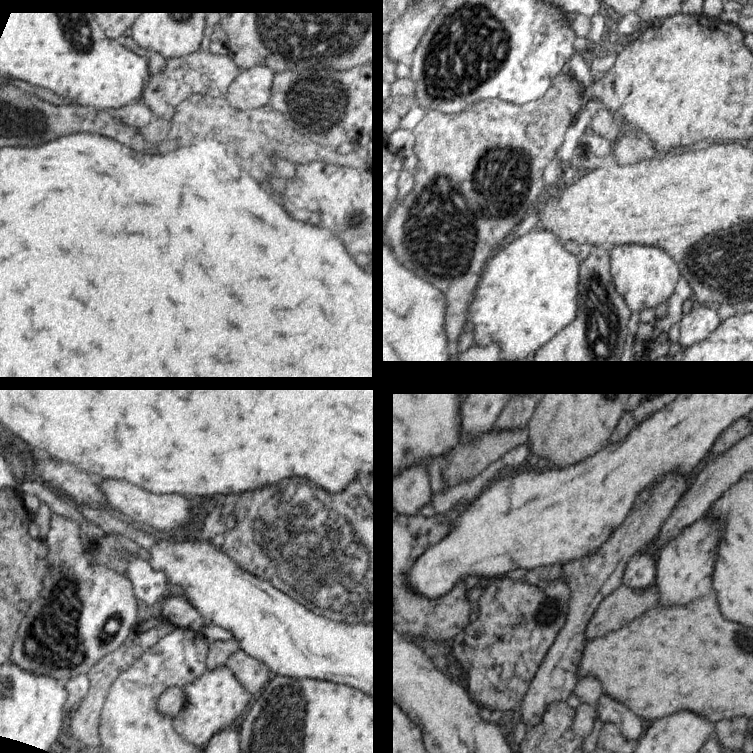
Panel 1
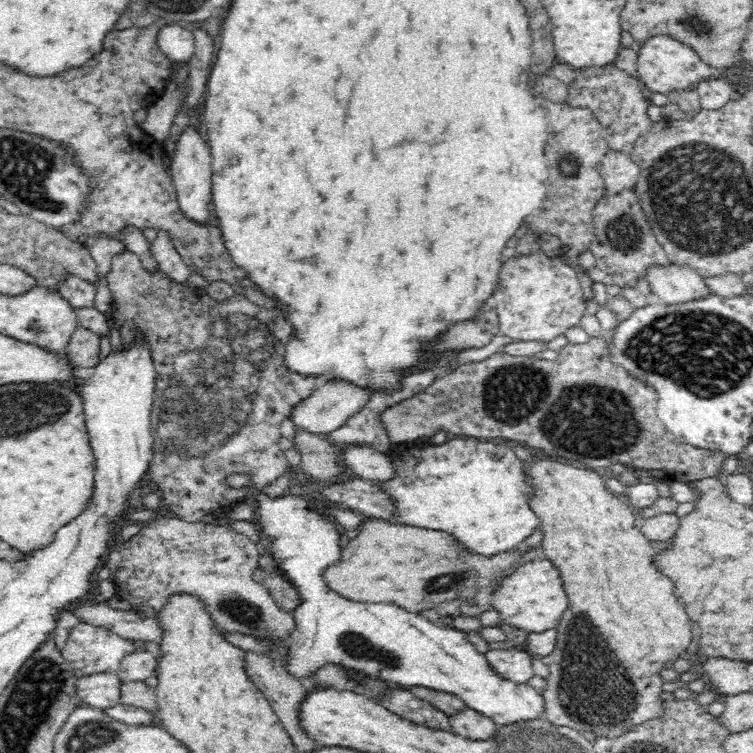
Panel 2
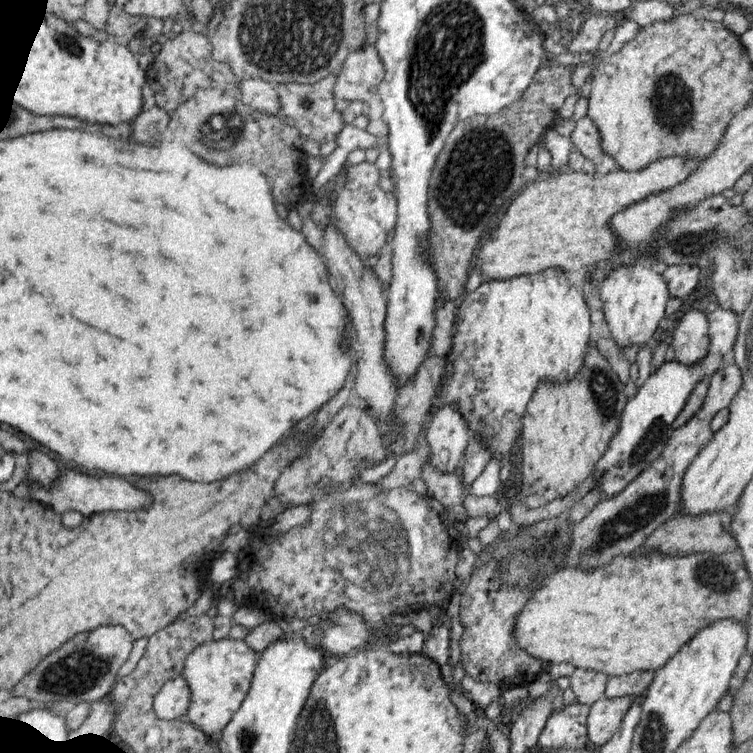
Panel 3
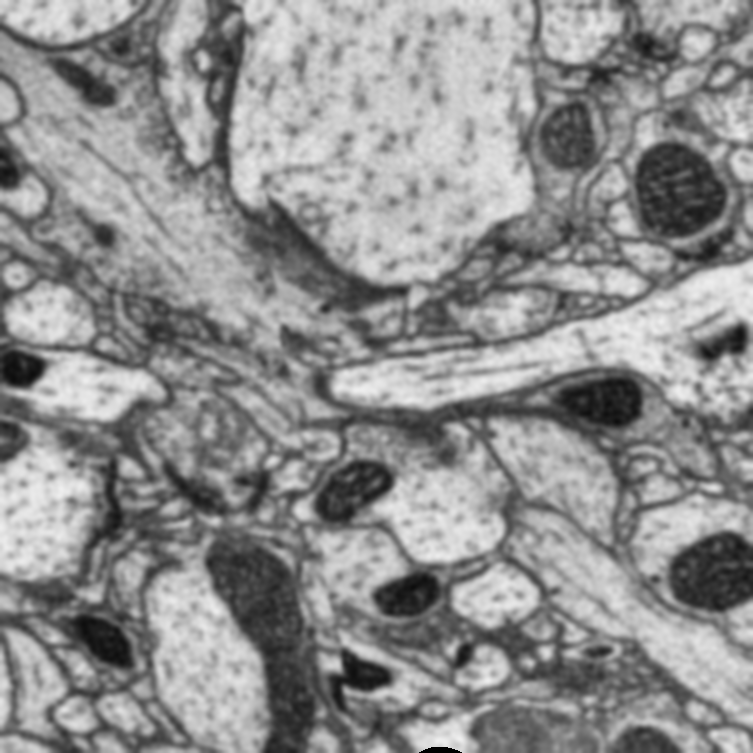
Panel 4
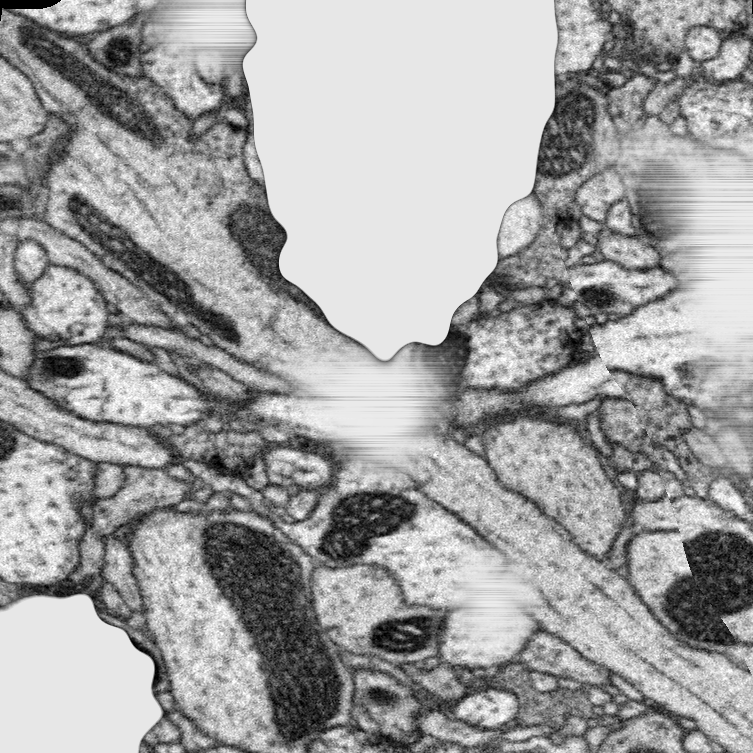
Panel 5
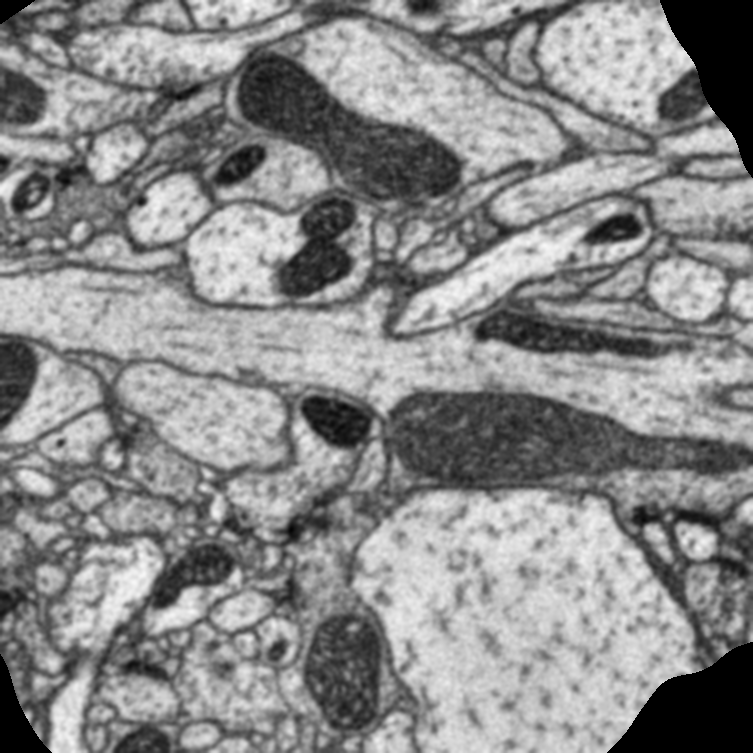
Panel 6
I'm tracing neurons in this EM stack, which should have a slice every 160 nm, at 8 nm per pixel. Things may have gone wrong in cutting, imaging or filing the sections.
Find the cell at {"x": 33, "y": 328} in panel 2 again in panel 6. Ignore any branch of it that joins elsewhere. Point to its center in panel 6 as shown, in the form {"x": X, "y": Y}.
{"x": 687, "y": 290}

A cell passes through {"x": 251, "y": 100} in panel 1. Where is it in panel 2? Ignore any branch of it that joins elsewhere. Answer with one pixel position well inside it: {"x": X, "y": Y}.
{"x": 619, "y": 171}

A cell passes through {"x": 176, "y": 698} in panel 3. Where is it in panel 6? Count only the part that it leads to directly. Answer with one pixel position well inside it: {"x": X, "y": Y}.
{"x": 748, "y": 298}

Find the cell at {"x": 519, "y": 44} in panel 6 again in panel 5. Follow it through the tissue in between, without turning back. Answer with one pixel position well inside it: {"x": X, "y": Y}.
{"x": 147, "y": 489}

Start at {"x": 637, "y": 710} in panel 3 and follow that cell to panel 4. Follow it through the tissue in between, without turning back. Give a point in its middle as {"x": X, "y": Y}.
{"x": 76, "y": 714}

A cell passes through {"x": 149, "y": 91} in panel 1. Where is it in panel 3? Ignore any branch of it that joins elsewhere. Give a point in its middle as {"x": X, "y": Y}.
{"x": 183, "y": 66}

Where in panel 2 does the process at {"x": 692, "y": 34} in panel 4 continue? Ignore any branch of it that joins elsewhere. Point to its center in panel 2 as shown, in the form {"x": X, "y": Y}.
{"x": 664, "y": 65}

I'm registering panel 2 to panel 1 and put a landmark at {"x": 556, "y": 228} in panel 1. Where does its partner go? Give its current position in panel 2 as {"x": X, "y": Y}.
{"x": 560, "y": 495}

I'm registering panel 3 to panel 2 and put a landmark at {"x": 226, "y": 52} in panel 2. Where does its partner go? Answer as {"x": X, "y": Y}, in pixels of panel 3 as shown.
{"x": 23, "y": 433}

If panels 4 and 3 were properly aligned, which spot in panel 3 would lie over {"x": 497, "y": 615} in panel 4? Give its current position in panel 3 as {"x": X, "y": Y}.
{"x": 654, "y": 327}

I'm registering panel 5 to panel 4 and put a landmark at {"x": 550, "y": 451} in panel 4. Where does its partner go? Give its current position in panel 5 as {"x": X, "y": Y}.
{"x": 560, "y": 480}

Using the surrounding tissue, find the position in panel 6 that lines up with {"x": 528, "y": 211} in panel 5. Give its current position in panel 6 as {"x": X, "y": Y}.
{"x": 359, "y": 606}

